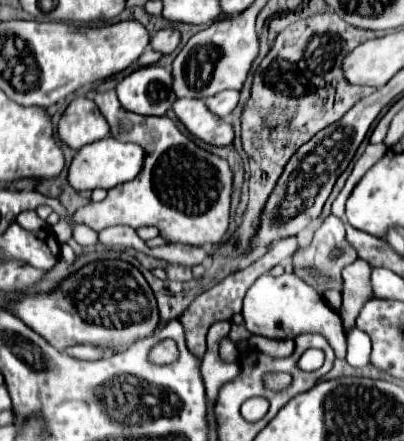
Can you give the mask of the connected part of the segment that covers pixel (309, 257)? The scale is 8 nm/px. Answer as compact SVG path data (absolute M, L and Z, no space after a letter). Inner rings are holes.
M328 215L326 219L324 219L324 223L322 223L322 227L320 229L316 229L316 233L314 233L314 237L312 237L312 243L308 245L308 247L300 247L294 255L292 255L292 265L294 265L294 273L300 277L300 279L304 279L310 287L314 287L316 291L320 291L318 289L318 285L316 285L316 279L314 279L314 273L322 273L322 275L326 275L328 277L328 289L336 289L336 291L342 291L342 269L344 269L344 265L348 265L348 263L354 263L358 259L358 255L356 255L356 251L354 251L354 247L348 243L348 239L346 239L346 231L344 231L344 223L338 219L338 217L334 217L334 215ZM334 247L342 247L342 257L338 257L338 259L328 259L328 255L330 255L330 251L334 249Z

